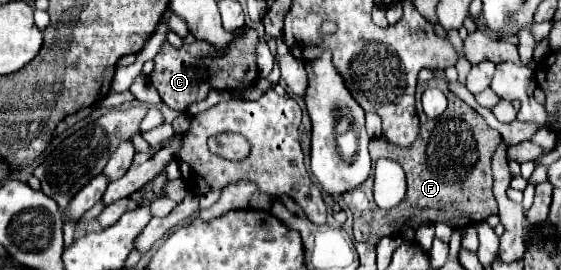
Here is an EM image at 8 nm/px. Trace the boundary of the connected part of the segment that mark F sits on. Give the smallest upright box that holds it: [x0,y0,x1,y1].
[355,69,501,245]

